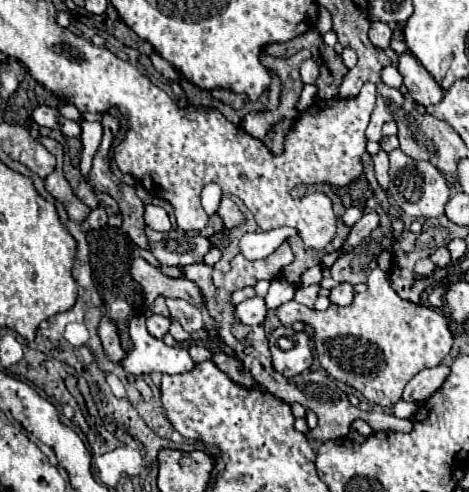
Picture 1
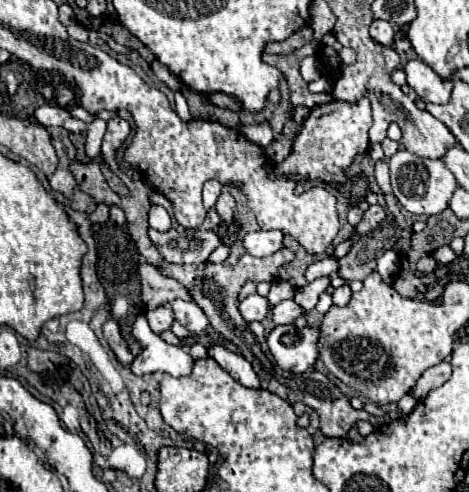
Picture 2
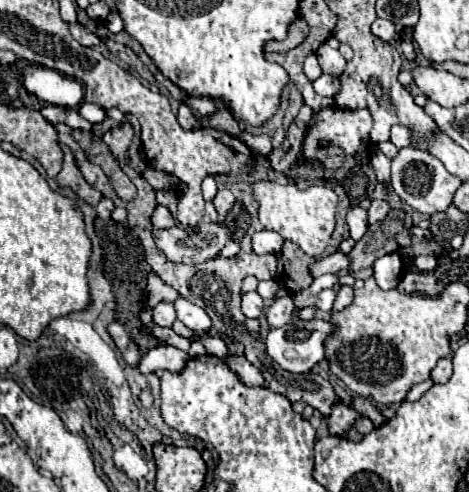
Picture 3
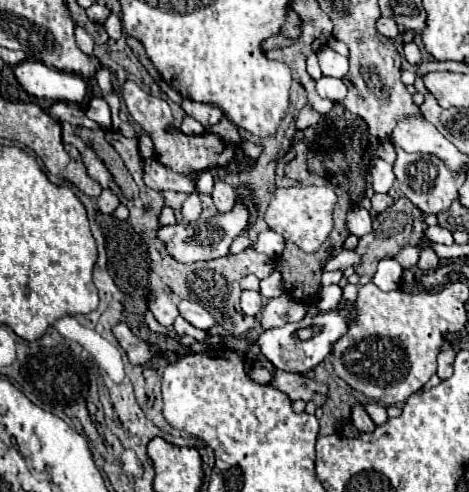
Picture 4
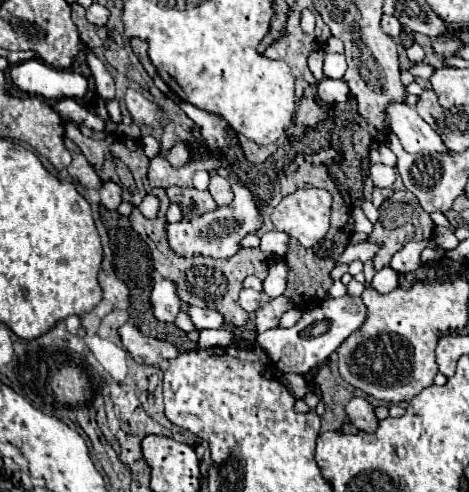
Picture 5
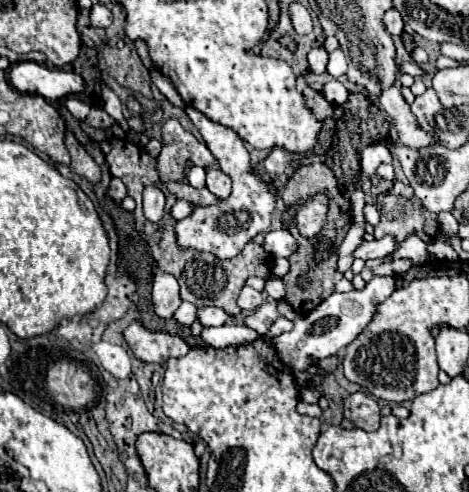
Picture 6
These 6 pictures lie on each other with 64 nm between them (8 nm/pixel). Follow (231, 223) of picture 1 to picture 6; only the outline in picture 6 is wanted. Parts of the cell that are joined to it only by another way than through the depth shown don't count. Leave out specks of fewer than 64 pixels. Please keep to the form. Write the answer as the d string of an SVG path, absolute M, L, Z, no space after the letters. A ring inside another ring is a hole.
M208 168L206 170L206 188L218 198L228 198L230 196L230 180L228 176L224 176L222 170L216 170L216 168Z

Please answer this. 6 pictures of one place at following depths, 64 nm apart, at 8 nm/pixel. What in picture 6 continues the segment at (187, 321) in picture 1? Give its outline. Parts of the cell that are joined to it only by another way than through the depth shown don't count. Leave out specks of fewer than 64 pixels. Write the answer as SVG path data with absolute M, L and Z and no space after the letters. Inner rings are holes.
M198 308L196 316L204 328L206 326L222 326L230 320L230 316L222 308Z

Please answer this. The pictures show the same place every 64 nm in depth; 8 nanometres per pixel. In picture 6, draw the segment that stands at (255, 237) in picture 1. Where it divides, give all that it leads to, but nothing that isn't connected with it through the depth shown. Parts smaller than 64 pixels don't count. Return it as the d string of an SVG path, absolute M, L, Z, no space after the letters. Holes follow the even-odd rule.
M282 228L282 230L272 230L264 236L264 250L268 256L276 256L276 258L288 258L294 250L296 250L296 240L292 238L292 234Z

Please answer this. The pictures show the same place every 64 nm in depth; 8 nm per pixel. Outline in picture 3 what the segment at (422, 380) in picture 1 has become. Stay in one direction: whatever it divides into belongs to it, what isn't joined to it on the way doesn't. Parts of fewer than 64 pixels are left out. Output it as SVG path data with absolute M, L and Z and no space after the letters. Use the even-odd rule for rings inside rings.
M450 358L440 360L430 372L430 378L434 380L434 384L444 384L450 380L450 376L452 376L452 360Z

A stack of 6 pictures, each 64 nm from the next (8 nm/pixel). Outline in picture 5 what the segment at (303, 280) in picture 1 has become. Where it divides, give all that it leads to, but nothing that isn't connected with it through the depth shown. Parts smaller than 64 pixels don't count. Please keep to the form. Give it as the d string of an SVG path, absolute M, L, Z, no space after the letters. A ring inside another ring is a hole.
M360 242L356 246L346 246L346 250L338 256L336 264L350 264L354 260L360 260L360 262L366 262L366 260L372 260L372 256L376 254L380 246L378 244L370 244L370 242Z

